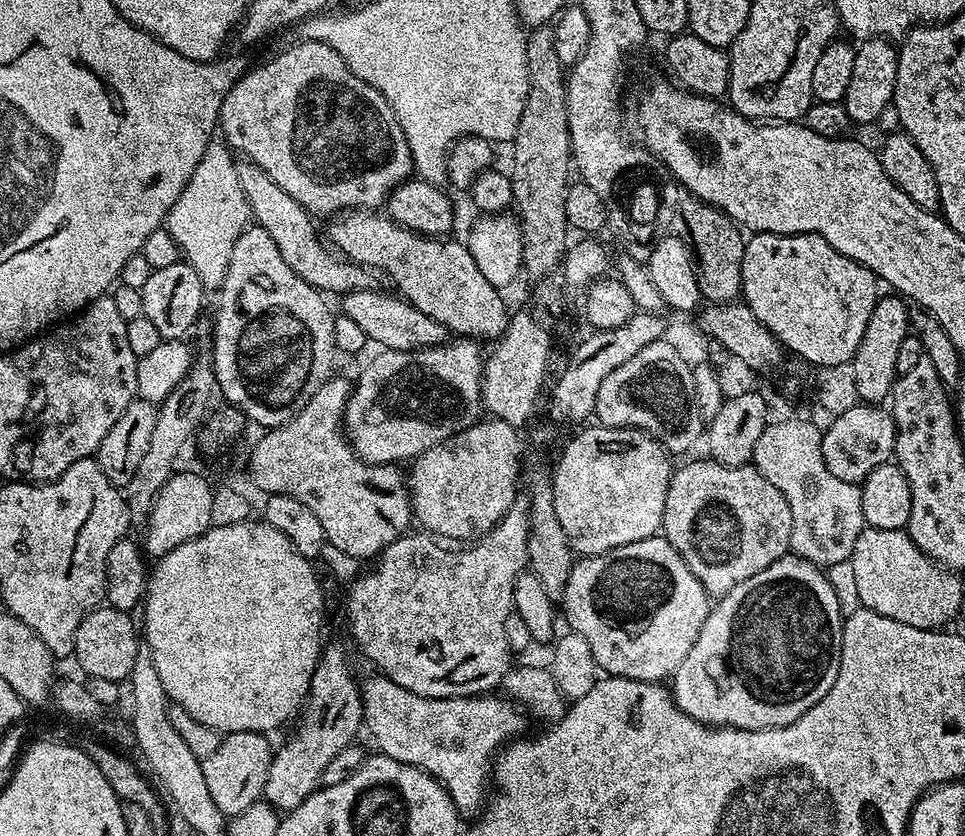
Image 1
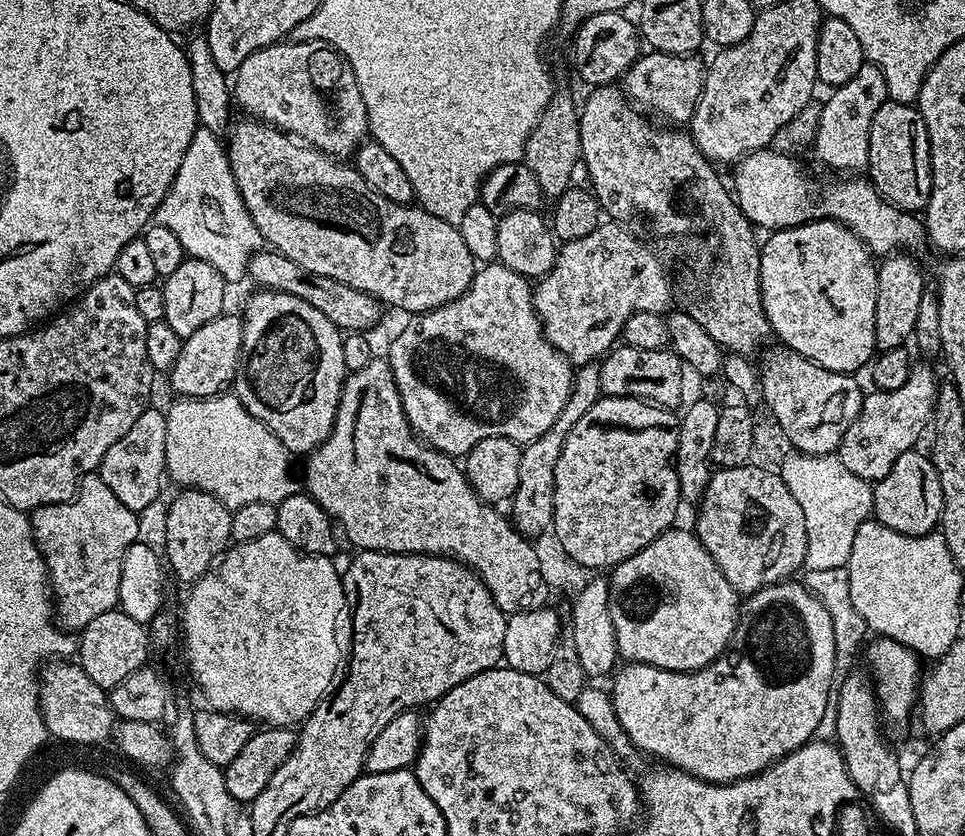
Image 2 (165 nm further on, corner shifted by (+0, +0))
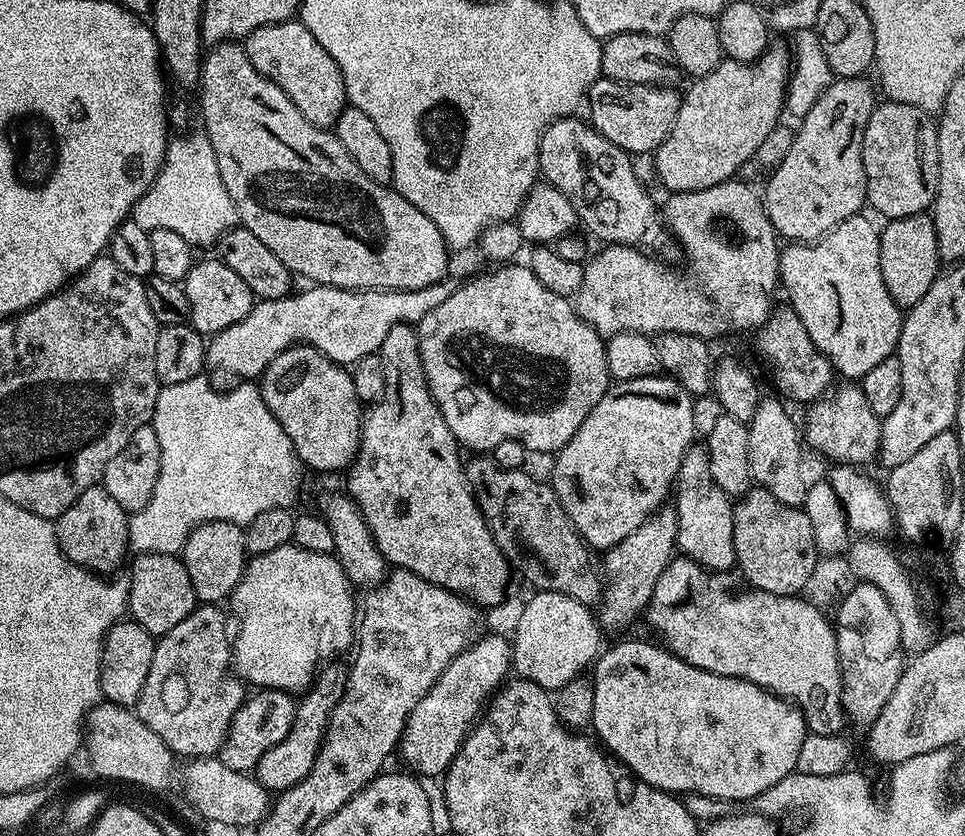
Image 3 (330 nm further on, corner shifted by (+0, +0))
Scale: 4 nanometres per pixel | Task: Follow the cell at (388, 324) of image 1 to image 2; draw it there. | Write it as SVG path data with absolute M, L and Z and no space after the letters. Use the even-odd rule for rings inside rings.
M261 250L255 252L248 263L249 281L253 280L256 286L269 292L285 292L294 294L294 298L302 298L302 302L310 302L314 310L326 314L330 322L339 328L341 333L367 333L380 320L382 305L370 294L362 290L354 290L354 286L346 286L346 282L334 282L334 278L326 278L326 274L310 274L303 266L298 266L290 258L286 258L275 250ZM268 251L268 252L267 252Z

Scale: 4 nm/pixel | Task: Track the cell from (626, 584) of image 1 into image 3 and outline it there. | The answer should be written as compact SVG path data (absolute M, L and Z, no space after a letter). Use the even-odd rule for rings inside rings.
M674 558L668 563L652 587L646 609L648 624L661 636L663 647L698 670L749 680L775 696L791 700L804 715L809 733L841 735L846 728L844 687L840 681L836 630L833 621L824 617L825 609L812 605L803 595L775 596L732 575L731 571L710 572L687 558Z

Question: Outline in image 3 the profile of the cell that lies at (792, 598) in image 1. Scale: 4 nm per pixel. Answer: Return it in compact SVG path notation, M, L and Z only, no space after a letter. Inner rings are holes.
M624 640L621 644L614 645L613 648L605 647L596 657L594 667L590 672L590 679L594 686L594 718L590 725L591 731L596 731L595 739L613 757L616 755L615 759L623 764L637 780L643 780L650 786L673 794L697 792L698 795L708 795L710 798L722 799L727 802L735 802L734 800L752 802L756 796L769 790L773 784L781 781L786 775L797 771L799 750L802 749L804 738L809 734L808 728L804 725L804 715L800 713L797 705L793 704L791 700L785 700L782 696L775 696L772 692L767 692L762 686L749 680L698 670L694 666L685 664L673 652L669 652L659 643L656 644L647 644L644 640Z

